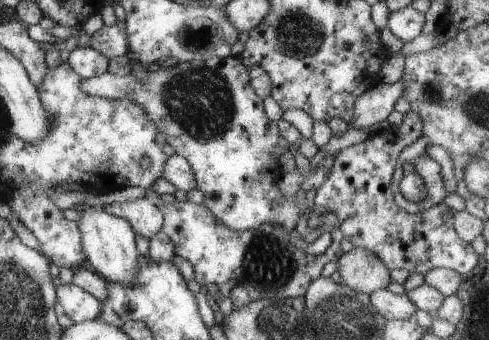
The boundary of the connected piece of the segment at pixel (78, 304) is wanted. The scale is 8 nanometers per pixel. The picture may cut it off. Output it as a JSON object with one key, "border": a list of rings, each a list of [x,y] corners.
{"border":[[[74,283],[60,285],[56,300],[59,312],[66,314],[74,323],[91,321],[100,316],[101,300]]]}

